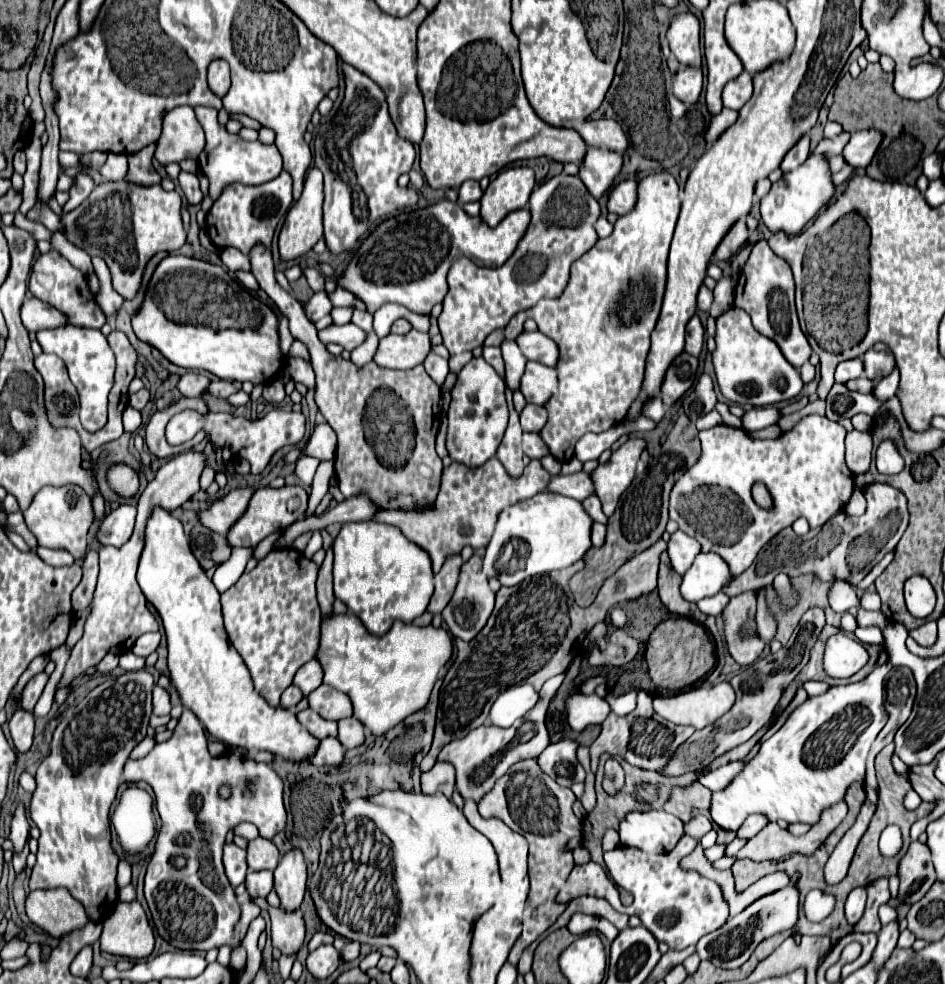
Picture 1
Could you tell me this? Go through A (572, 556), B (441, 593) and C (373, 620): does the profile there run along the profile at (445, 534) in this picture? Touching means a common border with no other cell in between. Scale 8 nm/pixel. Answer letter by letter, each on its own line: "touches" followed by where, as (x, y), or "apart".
A: touches (507, 507)
B: touches (445, 562)
C: touches (409, 539)

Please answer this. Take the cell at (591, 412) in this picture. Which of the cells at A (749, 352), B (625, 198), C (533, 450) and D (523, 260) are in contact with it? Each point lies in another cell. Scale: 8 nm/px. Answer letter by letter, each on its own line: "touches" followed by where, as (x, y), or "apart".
A: apart
B: touches (637, 200)
C: touches (544, 443)
D: touches (564, 288)

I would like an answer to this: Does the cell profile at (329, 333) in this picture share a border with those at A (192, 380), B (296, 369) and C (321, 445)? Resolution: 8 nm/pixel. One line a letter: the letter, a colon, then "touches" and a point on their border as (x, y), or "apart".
A: apart
B: apart
C: apart

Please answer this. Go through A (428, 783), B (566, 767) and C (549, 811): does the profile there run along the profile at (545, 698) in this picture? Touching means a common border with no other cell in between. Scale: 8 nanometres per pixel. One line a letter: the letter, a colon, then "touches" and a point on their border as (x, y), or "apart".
A: touches (454, 769)
B: touches (544, 750)
C: touches (503, 773)

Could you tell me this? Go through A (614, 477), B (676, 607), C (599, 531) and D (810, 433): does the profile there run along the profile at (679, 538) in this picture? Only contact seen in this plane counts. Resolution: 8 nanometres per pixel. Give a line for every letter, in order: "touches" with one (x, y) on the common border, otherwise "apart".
A: apart
B: touches (671, 565)
C: apart
D: touches (692, 537)

